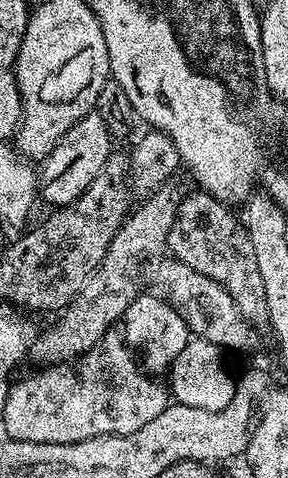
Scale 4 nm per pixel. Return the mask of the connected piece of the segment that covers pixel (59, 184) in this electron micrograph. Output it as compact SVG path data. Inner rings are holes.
M91 113L76 121L76 125L67 129L64 137L60 137L52 153L46 156L41 164L41 167L43 166L42 171L40 167L41 202L51 203L49 206L57 209L76 201L76 197L80 197L80 193L84 193L84 189L88 189L88 185L96 181L96 173L104 169L107 157L112 154L110 146L112 140L108 133L108 125L104 125L104 121L97 113Z

